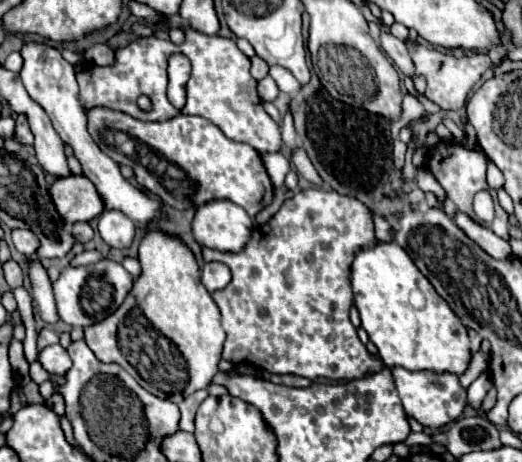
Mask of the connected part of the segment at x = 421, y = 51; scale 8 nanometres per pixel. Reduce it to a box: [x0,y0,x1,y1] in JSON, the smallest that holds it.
[406,39,492,109]

